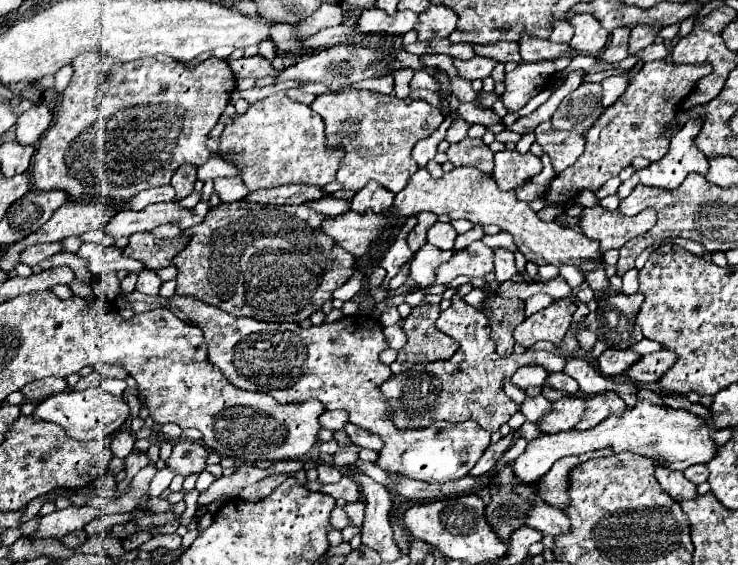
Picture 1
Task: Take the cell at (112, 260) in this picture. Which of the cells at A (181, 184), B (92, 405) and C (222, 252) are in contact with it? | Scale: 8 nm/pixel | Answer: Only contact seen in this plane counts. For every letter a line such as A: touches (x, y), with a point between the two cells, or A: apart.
A: apart
B: apart
C: apart

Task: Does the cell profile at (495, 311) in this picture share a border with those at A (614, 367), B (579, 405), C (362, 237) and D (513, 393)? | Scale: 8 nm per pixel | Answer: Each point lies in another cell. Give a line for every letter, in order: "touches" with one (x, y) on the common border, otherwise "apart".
A: apart
B: apart
C: apart
D: apart

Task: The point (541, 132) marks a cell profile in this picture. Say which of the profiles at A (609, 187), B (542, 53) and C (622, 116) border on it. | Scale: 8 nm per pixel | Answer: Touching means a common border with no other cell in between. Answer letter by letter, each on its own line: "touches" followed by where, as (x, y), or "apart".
A: apart
B: apart
C: touches (577, 158)

